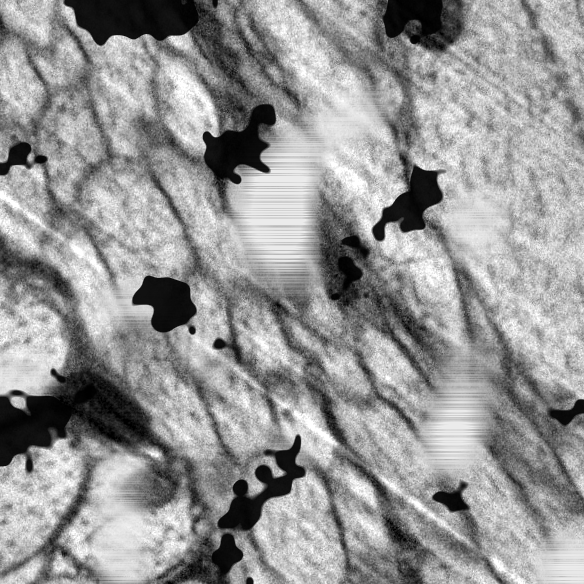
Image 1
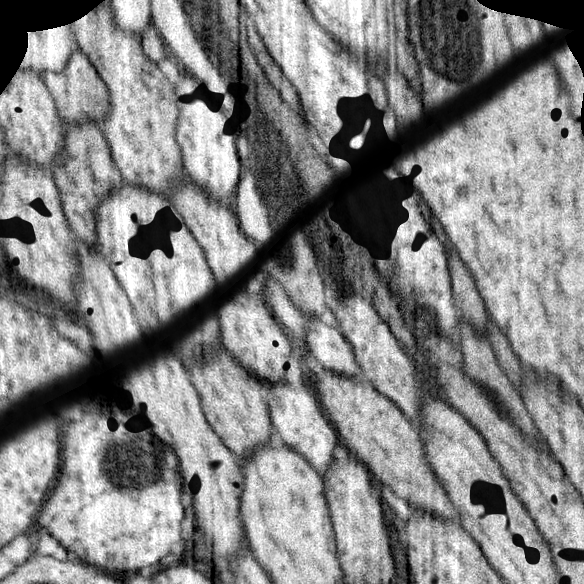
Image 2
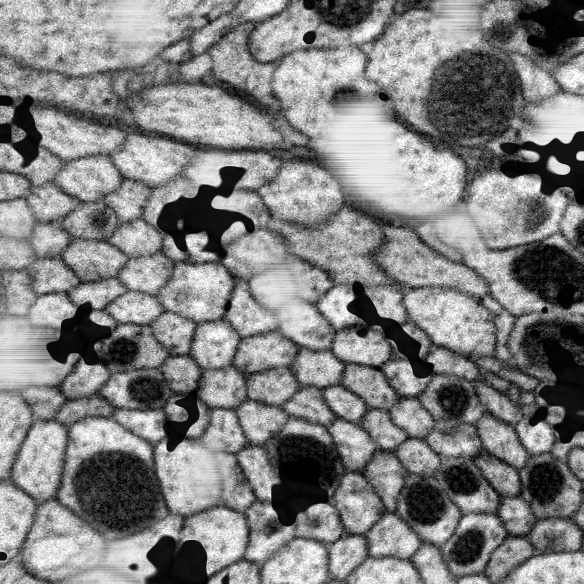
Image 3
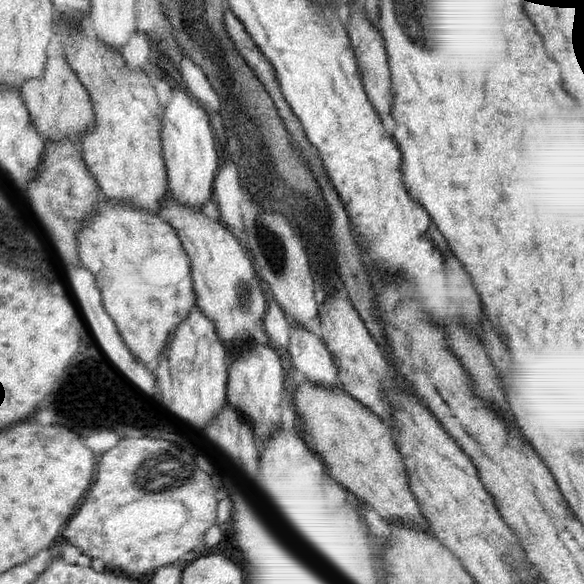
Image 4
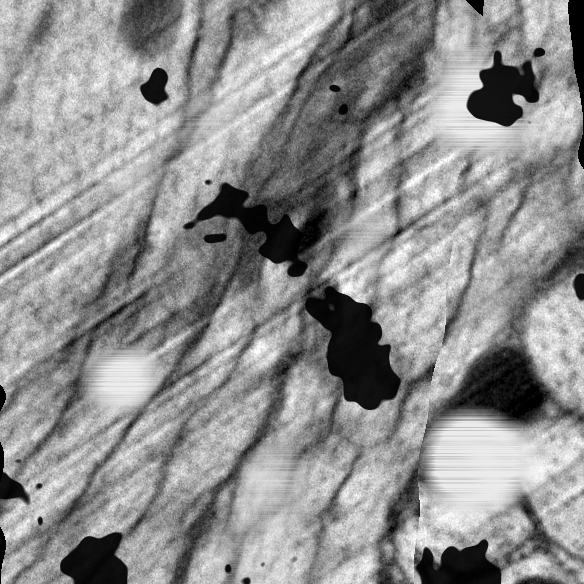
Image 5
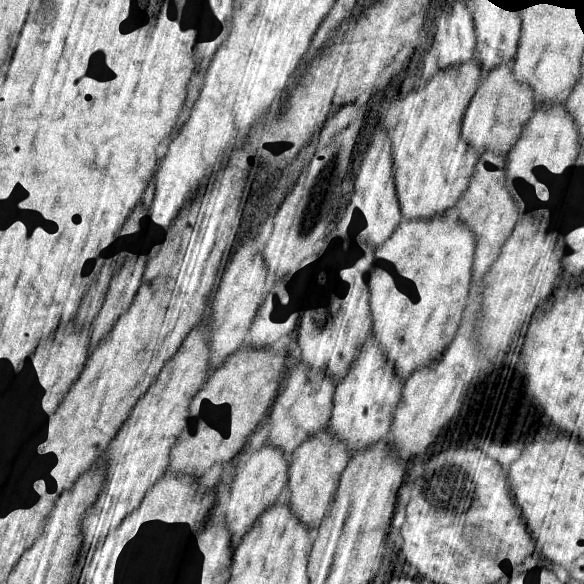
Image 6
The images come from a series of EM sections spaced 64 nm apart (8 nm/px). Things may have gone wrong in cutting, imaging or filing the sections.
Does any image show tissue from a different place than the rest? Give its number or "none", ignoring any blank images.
3

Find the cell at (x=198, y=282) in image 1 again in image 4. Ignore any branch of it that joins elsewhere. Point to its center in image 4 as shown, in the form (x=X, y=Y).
(x=191, y=376)

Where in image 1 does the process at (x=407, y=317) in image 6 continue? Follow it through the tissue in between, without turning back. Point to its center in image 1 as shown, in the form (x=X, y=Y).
(x=138, y=237)

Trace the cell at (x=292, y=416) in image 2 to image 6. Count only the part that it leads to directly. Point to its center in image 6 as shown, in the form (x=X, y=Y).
(x=264, y=475)

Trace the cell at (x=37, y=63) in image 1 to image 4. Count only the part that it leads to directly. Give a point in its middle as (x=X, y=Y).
(x=56, y=105)

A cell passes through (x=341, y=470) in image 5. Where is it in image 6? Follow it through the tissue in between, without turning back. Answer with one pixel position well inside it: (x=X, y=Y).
(x=314, y=473)

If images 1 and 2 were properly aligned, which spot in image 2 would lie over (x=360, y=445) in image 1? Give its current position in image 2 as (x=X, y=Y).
(x=353, y=434)

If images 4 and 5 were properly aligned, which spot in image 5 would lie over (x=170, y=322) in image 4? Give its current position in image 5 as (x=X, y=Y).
(x=401, y=331)

